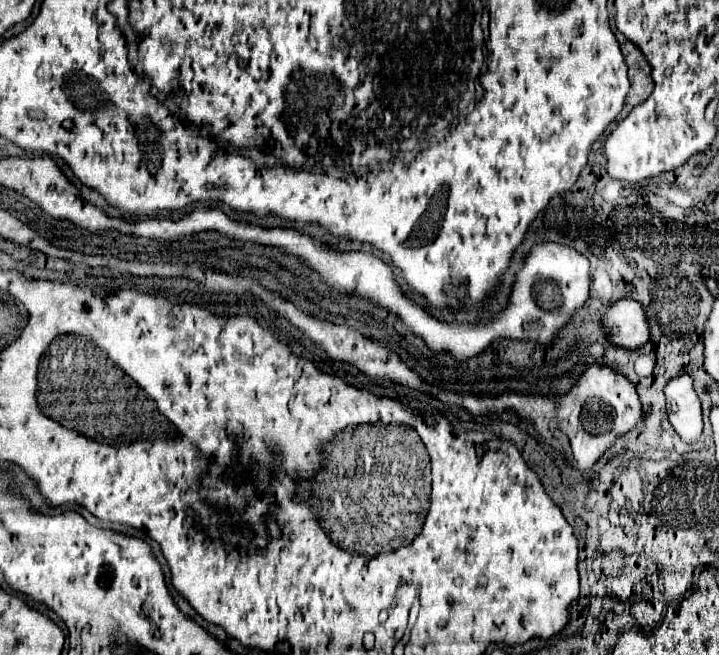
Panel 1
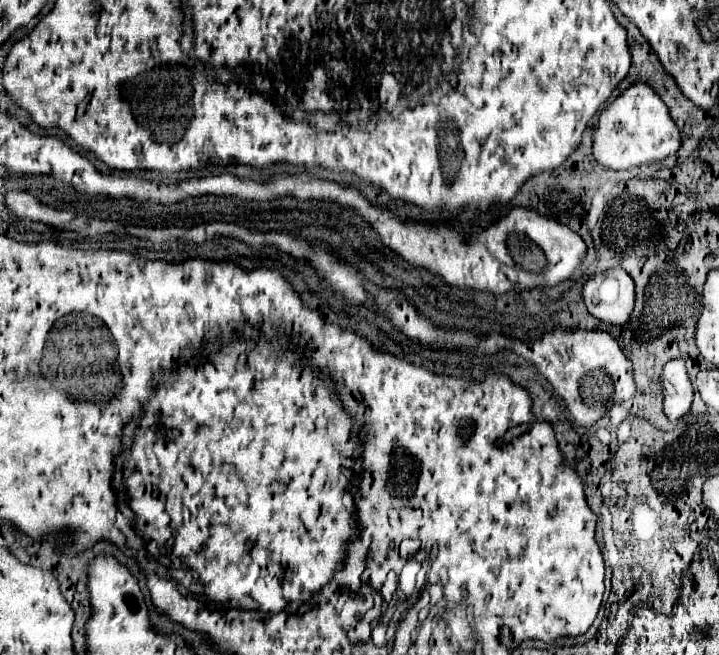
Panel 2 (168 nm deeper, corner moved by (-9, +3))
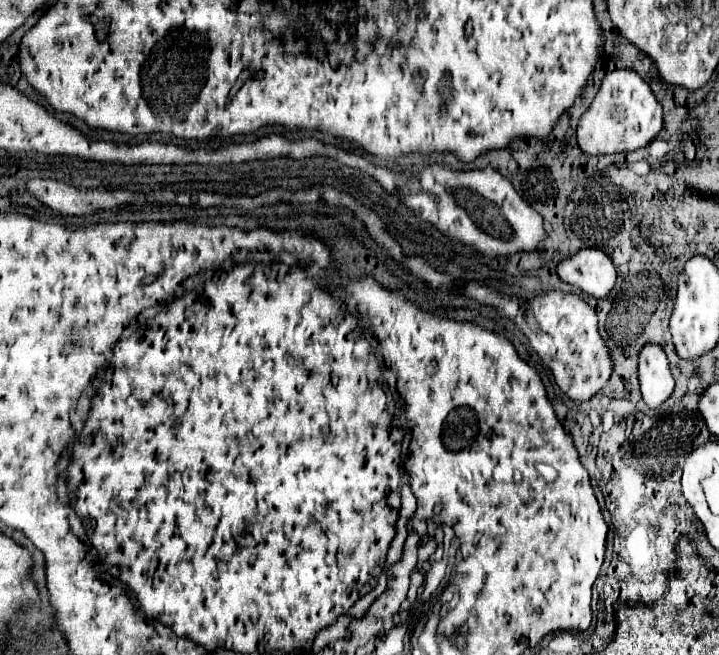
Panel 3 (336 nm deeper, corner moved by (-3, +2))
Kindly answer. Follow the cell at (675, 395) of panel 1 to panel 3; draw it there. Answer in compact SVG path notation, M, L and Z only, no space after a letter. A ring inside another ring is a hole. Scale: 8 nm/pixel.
M647 343L639 351L637 375L639 375L639 385L641 385L643 401L649 407L661 405L673 393L675 381L673 381L671 369L669 369L667 355L661 349L661 345Z

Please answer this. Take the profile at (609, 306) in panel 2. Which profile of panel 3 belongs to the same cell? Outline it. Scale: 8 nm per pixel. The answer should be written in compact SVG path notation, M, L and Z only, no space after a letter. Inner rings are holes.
M583 247L575 255L563 259L557 265L557 273L561 281L583 289L597 299L607 297L617 279L613 261L595 247Z

